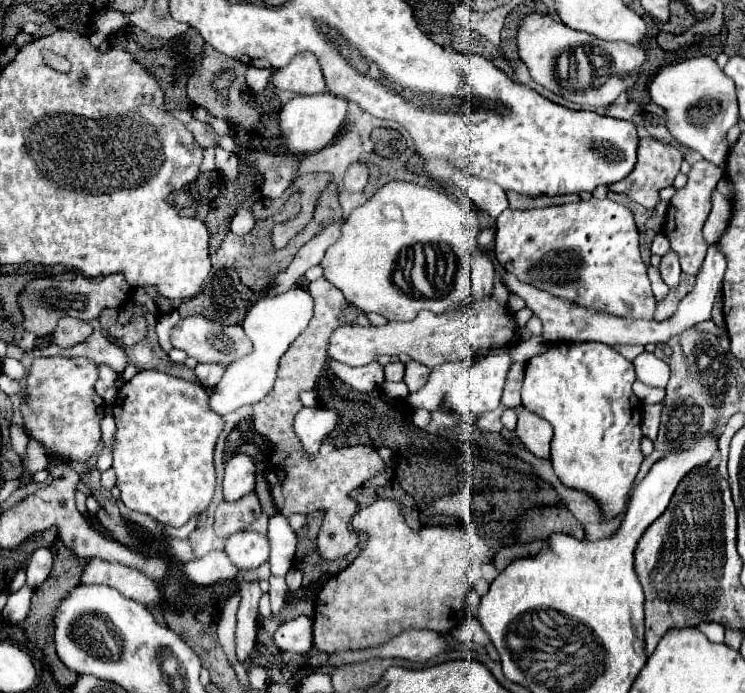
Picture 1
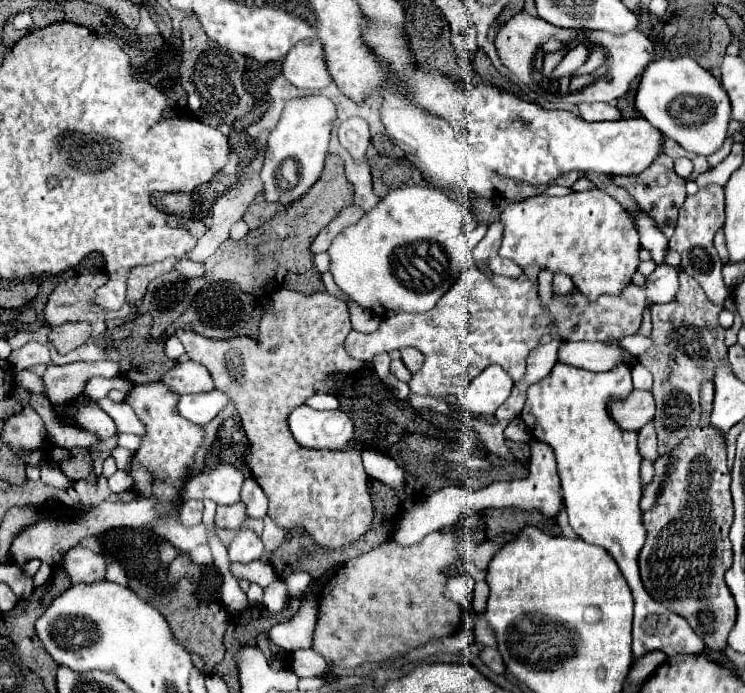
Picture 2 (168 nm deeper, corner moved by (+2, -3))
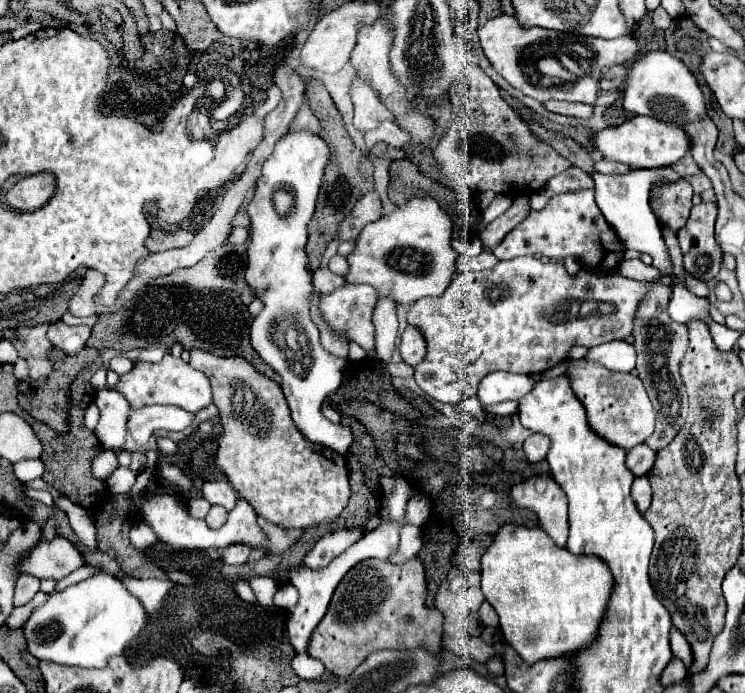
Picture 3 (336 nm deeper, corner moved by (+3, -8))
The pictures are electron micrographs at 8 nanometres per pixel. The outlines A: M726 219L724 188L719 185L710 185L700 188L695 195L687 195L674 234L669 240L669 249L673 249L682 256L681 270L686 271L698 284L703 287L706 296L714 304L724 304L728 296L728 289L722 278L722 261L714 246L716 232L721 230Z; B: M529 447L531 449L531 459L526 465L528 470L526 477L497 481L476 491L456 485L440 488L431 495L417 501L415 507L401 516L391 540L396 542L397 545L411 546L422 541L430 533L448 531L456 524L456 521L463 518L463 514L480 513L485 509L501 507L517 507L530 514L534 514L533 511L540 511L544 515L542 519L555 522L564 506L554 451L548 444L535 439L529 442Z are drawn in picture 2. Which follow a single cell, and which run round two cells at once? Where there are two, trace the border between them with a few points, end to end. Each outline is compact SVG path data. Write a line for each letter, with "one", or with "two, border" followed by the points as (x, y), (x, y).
A: one
B: one

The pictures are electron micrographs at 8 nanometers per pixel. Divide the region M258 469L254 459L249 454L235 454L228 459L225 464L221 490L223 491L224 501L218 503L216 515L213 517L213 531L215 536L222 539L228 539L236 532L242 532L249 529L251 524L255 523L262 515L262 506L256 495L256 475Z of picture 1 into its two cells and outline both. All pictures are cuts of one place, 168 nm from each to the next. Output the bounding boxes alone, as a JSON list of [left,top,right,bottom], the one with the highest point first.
[[221,454,258,502],[213,492,262,539]]

